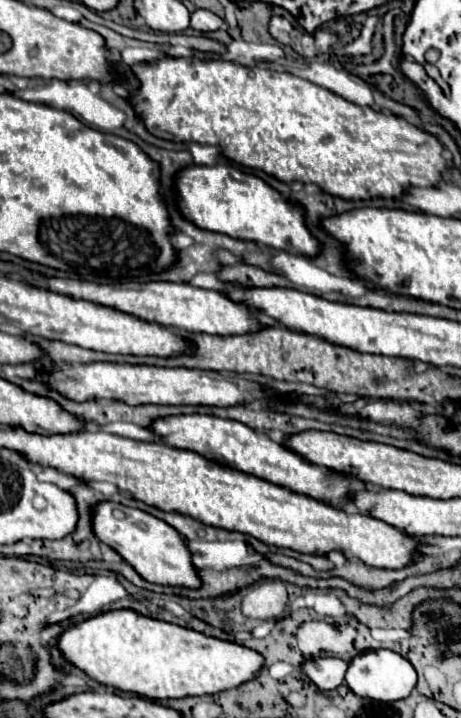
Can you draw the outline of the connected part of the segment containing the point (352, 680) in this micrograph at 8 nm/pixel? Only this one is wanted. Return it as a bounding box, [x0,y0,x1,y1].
[345,649,417,701]

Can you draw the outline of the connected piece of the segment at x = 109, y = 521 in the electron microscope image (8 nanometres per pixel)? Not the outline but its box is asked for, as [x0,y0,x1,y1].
[91,501,201,587]

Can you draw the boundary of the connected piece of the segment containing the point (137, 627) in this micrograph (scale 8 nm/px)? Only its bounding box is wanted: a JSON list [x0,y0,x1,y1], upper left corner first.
[59,609,265,701]

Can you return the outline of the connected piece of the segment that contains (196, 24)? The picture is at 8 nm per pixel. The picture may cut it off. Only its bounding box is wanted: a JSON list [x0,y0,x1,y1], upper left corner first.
[191,9,225,33]

